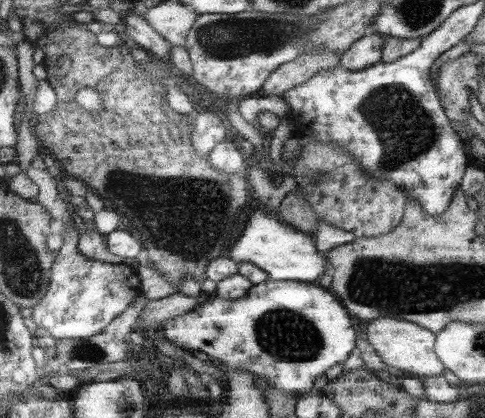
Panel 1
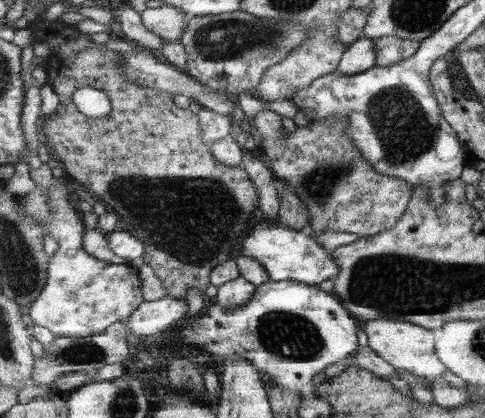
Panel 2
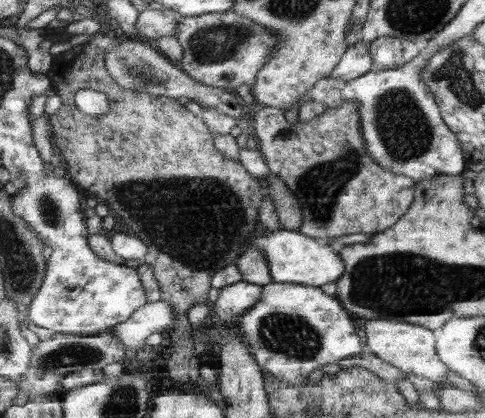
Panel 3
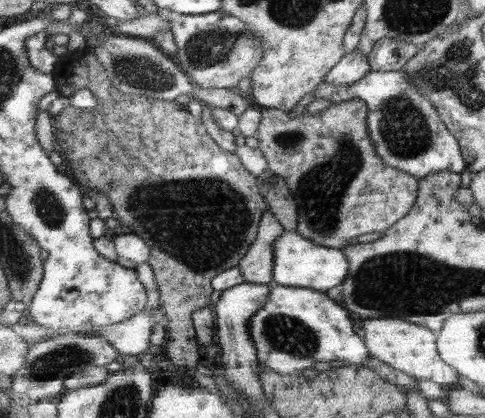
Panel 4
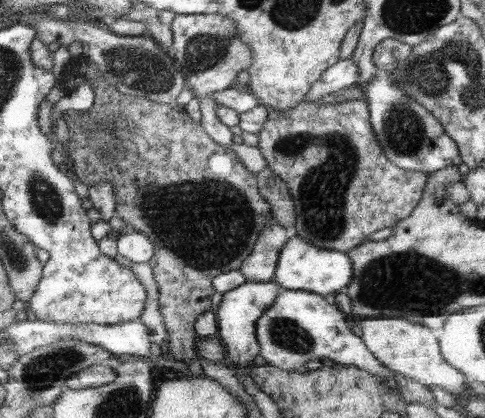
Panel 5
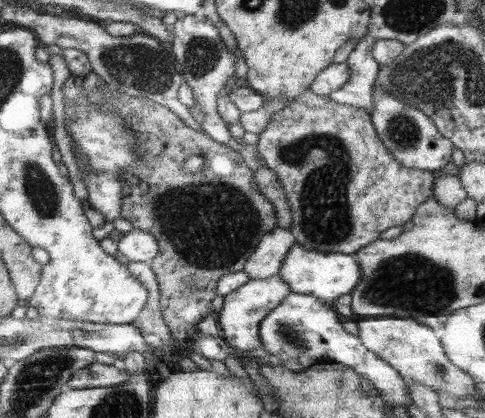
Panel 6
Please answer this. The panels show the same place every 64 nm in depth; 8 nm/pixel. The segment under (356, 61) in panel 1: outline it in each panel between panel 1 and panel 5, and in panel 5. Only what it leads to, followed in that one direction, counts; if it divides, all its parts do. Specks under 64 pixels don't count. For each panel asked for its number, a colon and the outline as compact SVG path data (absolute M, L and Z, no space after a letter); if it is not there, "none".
2: M361 38L349 50L345 52L345 58L341 60L339 72L343 74L365 74L371 72L377 66L377 52L375 52L375 40L373 38Z
3: M359 42L347 50L345 58L341 60L341 64L337 66L337 70L333 72L331 78L357 80L371 72L373 72L373 58L371 58L369 46L365 42Z
4: M357 48L353 54L347 54L335 68L333 72L325 78L325 82L335 84L335 86L353 86L359 80L363 80L365 76L369 76L373 72L373 66L369 64L369 58L365 58L361 54L361 50Z
5: M353 58L341 60L341 62L337 62L337 66L329 68L325 72L321 82L313 84L313 88L303 98L303 102L317 102L329 94L355 86L359 80L361 80L361 68L357 66L357 62L353 62Z

